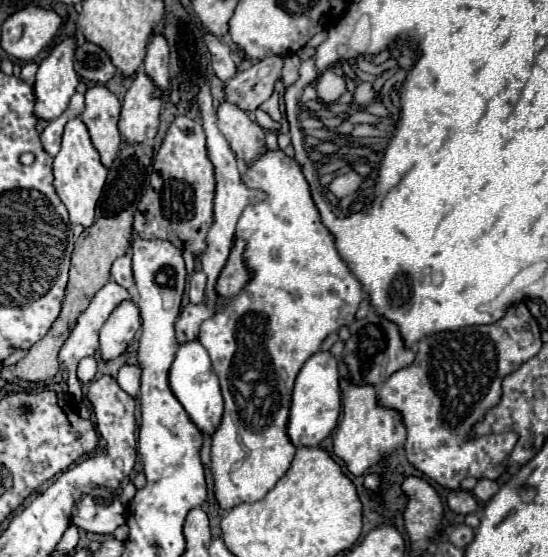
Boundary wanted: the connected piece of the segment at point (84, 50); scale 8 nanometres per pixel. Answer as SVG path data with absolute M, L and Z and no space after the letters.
M82 43L76 49L76 59L74 59L74 71L84 79L92 83L106 83L112 79L116 67L112 65L110 57L106 55L104 49L100 49L94 43Z

